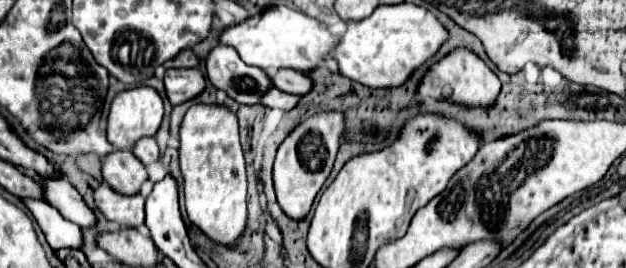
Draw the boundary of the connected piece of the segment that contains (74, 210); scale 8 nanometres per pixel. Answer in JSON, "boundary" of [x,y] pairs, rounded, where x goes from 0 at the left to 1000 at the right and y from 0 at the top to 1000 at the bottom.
{"boundary":[[[107,664],[69,672],[69,694],[72,694],[72,754],[88,769],[101,813],[120,828],[129,851],[155,843],[152,791],[133,754],[133,731]]]}

